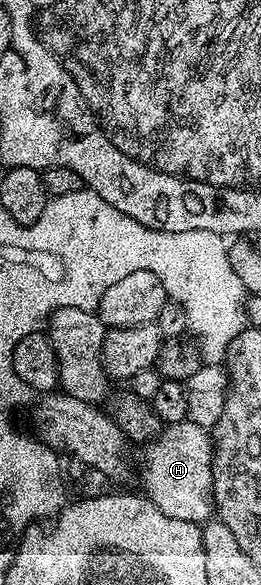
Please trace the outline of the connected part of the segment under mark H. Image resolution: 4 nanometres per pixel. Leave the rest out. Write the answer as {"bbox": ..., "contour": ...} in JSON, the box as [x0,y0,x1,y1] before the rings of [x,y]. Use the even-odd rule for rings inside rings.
{"bbox":[144,421,214,525],"contour":[[[187,421],[167,424],[160,434],[147,444],[144,455],[144,487],[146,498],[166,517],[190,521],[197,525],[211,520],[214,515],[212,501],[212,457],[214,444],[209,428]]]}

